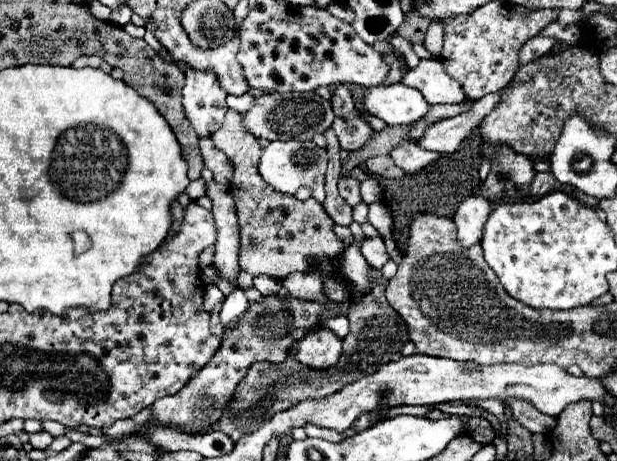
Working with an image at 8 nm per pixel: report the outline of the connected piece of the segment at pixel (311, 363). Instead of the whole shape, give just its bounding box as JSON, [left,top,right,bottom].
[293,329,341,369]

